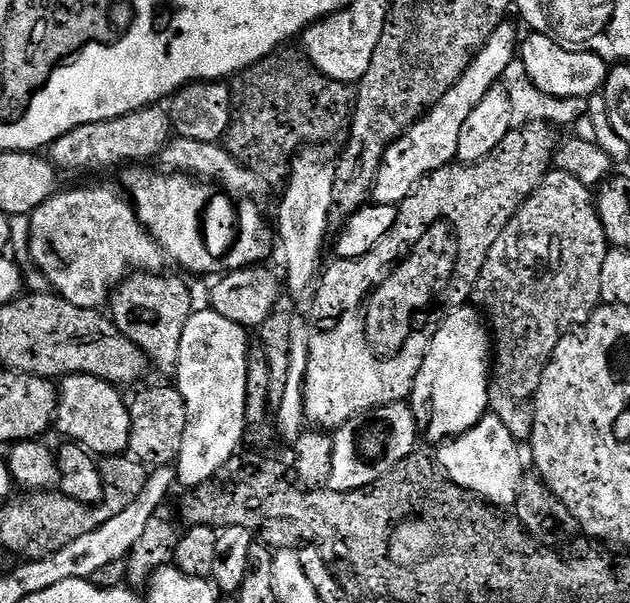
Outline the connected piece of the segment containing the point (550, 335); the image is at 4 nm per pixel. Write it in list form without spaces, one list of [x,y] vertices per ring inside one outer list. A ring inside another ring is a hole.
[[[554,168],[542,179],[541,186],[521,205],[521,209],[511,219],[511,223],[507,223],[507,227],[503,227],[503,235],[499,235],[499,239],[495,239],[495,247],[491,247],[491,251],[485,257],[483,271],[475,286],[475,301],[478,301],[476,304],[479,306],[480,312],[487,318],[487,324],[491,330],[491,341],[495,346],[495,360],[491,365],[489,379],[489,407],[492,416],[503,419],[507,431],[511,431],[511,435],[515,435],[515,439],[519,442],[528,442],[533,436],[533,424],[535,423],[535,403],[533,400],[537,398],[539,383],[543,379],[543,371],[547,367],[559,339],[574,327],[584,325],[590,315],[602,304],[603,259],[607,259],[610,248],[609,241],[605,238],[601,217],[597,214],[594,190],[588,185],[579,183],[579,179],[575,179],[575,175],[567,175],[561,169]]]

